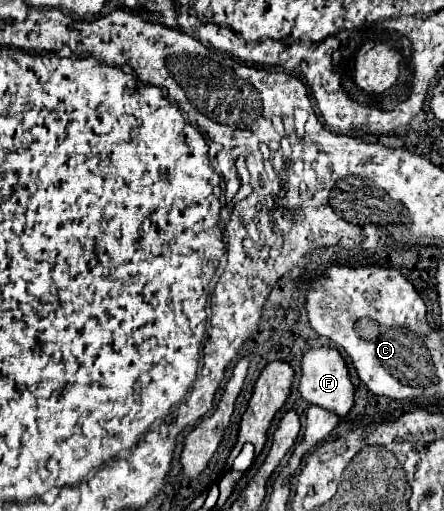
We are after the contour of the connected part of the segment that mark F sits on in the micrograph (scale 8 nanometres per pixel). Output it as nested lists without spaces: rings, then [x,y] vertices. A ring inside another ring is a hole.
[[[331,347],[311,349],[309,353],[305,353],[301,369],[303,369],[303,373],[301,373],[301,381],[299,381],[299,393],[303,395],[303,399],[309,401],[311,405],[319,405],[319,407],[339,415],[341,419],[347,417],[347,413],[353,409],[355,389],[353,389],[353,383],[349,377],[347,363],[341,357],[341,353]]]

